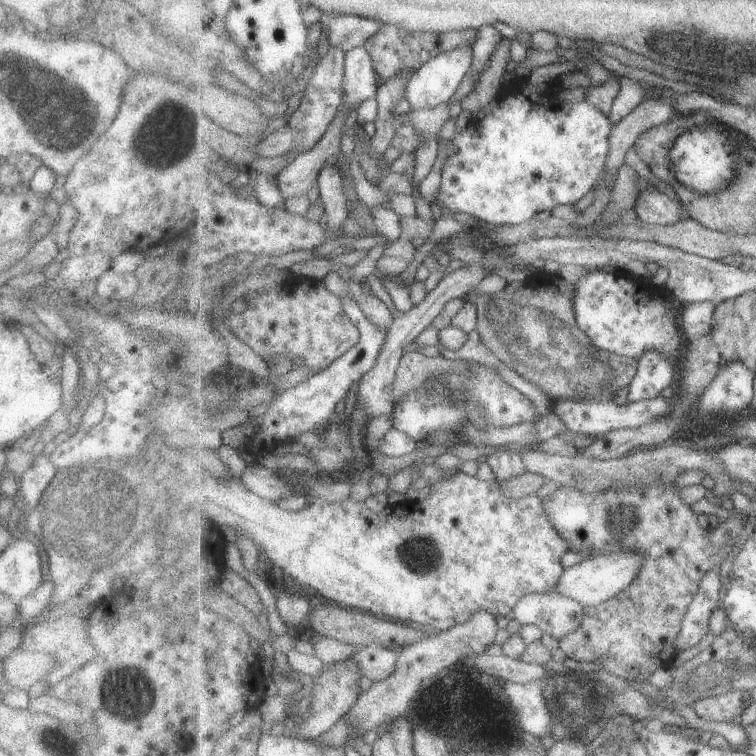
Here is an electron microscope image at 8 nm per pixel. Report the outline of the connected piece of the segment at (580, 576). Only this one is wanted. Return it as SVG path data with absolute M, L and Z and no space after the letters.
M630 550L589 557L584 562L567 568L562 576L562 582L556 590L564 596L579 600L585 606L600 606L629 588L630 584L640 576L644 566L646 566L646 558L642 554L630 552Z

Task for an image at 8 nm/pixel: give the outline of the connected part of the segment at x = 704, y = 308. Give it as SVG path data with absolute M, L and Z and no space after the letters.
M714 300L685 305L681 314L680 330L687 342L708 336L708 332L712 332L714 322L716 322L717 308L718 304Z

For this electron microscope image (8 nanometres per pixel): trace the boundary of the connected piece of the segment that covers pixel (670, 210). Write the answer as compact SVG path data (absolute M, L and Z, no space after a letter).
M640 194L634 210L642 221L657 225L660 225L660 221L671 225L691 218L679 202L670 200L666 194Z

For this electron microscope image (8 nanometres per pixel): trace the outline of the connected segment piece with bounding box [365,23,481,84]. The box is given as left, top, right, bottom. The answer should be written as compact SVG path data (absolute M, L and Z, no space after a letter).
M388 23L377 36L374 36L365 45L365 48L372 54L378 69L379 82L383 84L388 82L390 78L402 76L404 71L408 69L413 69L415 72L418 72L439 55L459 49L466 49L467 47L474 47L475 50L480 36L481 32L478 30L452 33L409 31L408 29L402 29Z

